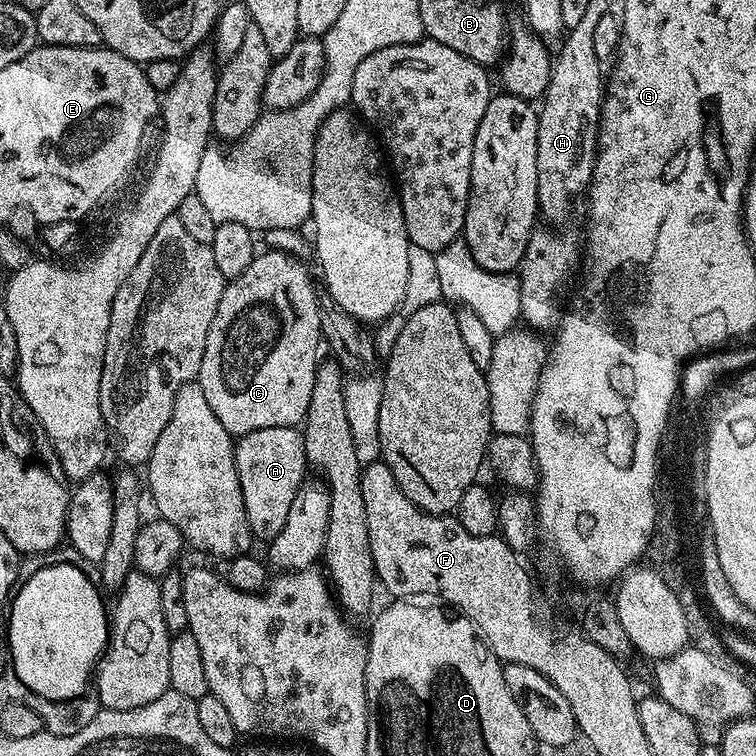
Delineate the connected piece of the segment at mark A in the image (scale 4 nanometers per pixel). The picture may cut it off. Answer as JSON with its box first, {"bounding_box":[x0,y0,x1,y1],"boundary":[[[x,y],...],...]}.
{"bounding_box":[235,426,310,542],"boundary":[[[270,426],[266,430],[254,430],[235,441],[238,482],[242,486],[242,502],[246,506],[246,518],[257,541],[270,542],[286,526],[286,517],[294,503],[298,486],[306,479],[310,465],[304,449],[304,433],[299,427]]]}

